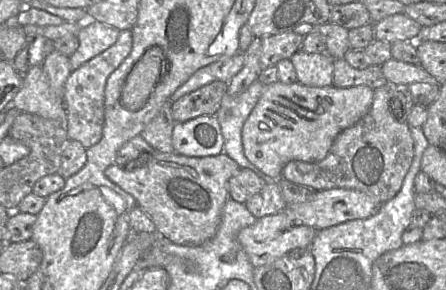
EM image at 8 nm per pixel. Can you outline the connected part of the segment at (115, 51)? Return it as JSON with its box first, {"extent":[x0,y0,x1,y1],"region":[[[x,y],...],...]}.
{"extent":[64,30,132,149],"region":[[[120,30],[116,42],[70,72],[64,85],[65,129],[68,139],[79,141],[85,149],[98,143],[104,124],[104,91],[109,75],[123,62],[132,49],[131,30]]]}

